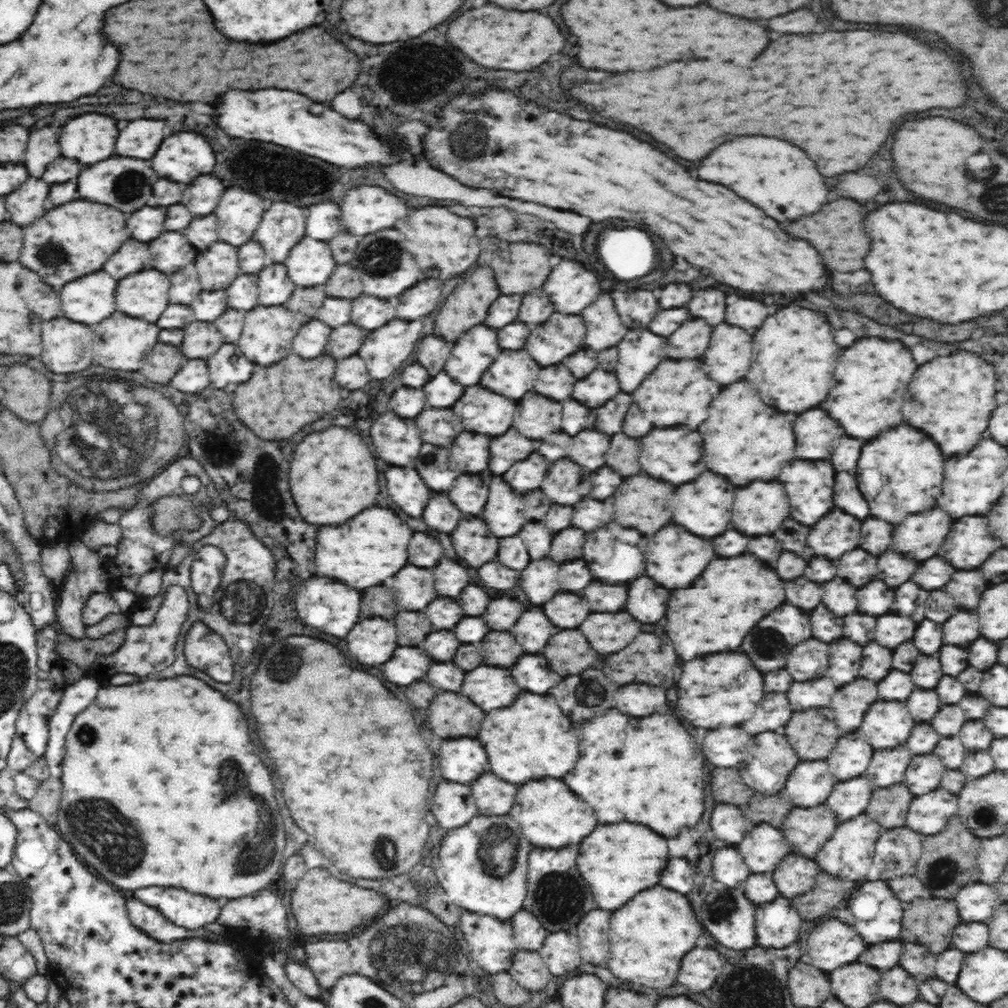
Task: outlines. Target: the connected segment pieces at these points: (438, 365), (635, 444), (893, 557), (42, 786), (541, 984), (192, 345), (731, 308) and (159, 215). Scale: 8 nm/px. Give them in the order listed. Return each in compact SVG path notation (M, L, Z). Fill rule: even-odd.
M426 336L420 340L420 344L414 350L414 360L422 364L430 376L436 376L436 372L442 372L448 354L452 350L452 344L444 342L442 338L436 336Z
M620 432L610 438L610 448L606 452L606 464L622 476L636 474L640 470L638 454L640 454L640 442Z
M892 550L884 552L882 556L878 556L878 570L880 570L880 578L888 584L888 586L900 586L902 582L910 580L914 570L920 564L916 560L904 558Z
M50 775L50 777L39 783L36 791L36 800L34 798L28 800L28 806L38 810L38 813L46 819L46 822L54 826L60 809L60 792L62 792L61 777ZM39 801L41 803L38 809Z
M522 950L514 956L513 960L514 964L509 973L522 988L536 992L536 990L546 988L549 980L554 978L538 952Z
M192 322L184 328L184 340L179 344L186 358L205 359L222 344L220 332L212 322Z
M734 294L726 298L726 322L732 326L740 326L744 330L760 328L766 316L768 310L764 308L762 302L740 298Z
M144 206L138 212L134 212L128 218L128 230L132 234L132 238L140 240L140 242L150 242L156 236L160 236L164 232L164 208L152 208L152 206Z

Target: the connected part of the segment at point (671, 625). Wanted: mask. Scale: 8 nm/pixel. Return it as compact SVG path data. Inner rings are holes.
M754 554L712 560L690 588L672 592L666 612L666 634L684 660L712 652L730 652L742 644L760 618L784 602L784 580Z

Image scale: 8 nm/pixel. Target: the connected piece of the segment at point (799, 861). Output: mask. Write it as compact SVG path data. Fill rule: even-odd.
M788 855L778 864L776 872L772 872L775 885L784 898L792 898L812 888L816 874L818 874L818 866L814 860Z

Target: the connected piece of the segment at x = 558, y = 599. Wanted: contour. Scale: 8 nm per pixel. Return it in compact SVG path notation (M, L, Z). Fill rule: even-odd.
M556 594L544 604L548 620L560 628L578 628L590 614L590 604L576 594Z

